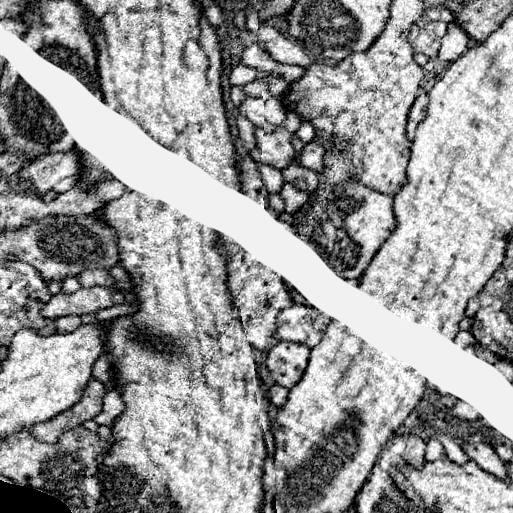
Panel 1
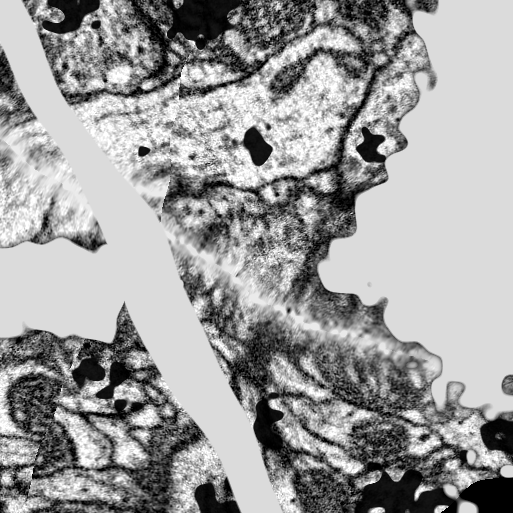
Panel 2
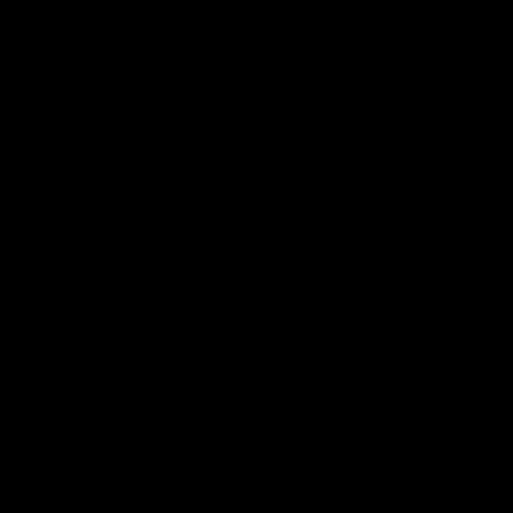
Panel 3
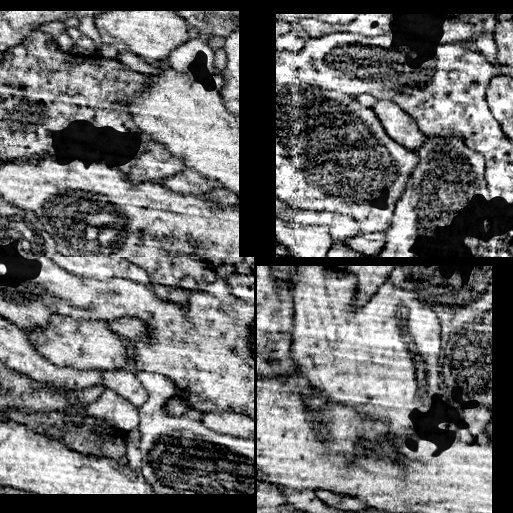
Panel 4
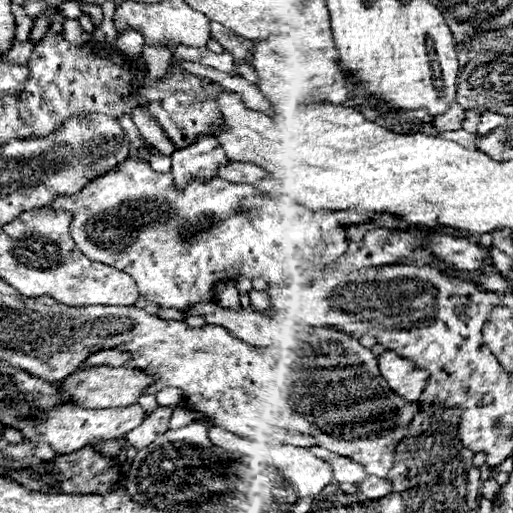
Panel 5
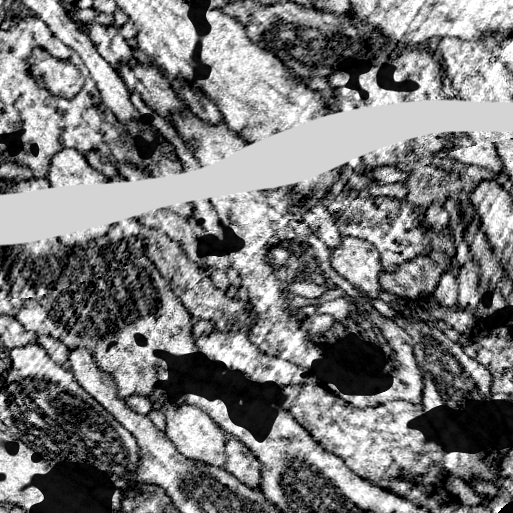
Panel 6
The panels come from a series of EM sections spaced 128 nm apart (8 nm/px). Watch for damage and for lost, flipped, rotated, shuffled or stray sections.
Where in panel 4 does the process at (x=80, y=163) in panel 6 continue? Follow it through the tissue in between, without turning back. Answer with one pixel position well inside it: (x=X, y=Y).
(x=404, y=129)

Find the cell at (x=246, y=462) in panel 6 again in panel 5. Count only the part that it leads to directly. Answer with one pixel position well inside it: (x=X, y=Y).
(x=98, y=358)

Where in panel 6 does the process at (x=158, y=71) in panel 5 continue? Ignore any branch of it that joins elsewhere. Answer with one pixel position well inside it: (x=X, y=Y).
(x=445, y=293)

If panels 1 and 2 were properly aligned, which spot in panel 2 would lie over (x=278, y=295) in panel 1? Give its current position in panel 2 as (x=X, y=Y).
(x=251, y=248)

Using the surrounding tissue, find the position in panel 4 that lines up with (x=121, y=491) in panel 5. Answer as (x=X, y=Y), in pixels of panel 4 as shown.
(x=136, y=467)

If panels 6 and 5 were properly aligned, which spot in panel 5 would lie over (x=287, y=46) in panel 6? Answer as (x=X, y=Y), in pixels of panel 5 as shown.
(x=397, y=123)

